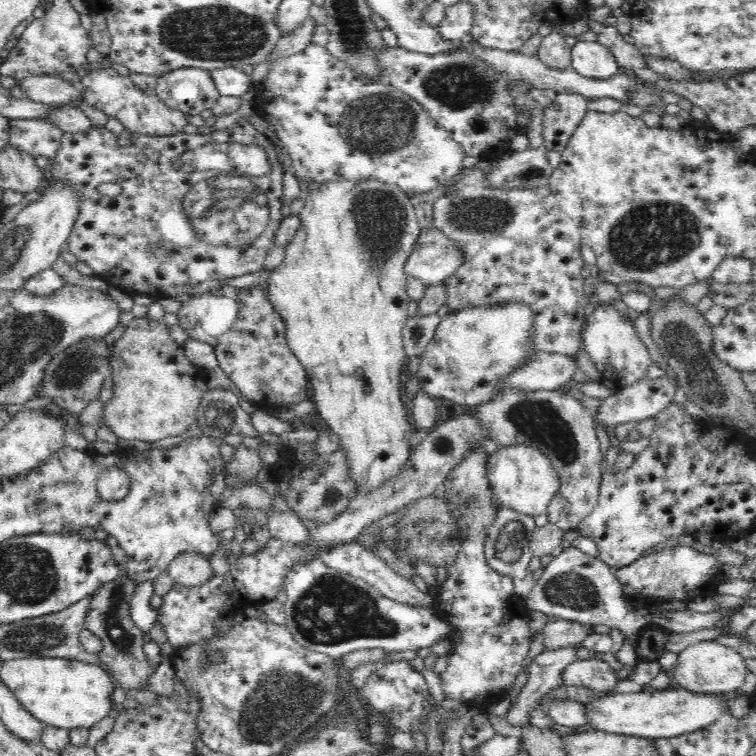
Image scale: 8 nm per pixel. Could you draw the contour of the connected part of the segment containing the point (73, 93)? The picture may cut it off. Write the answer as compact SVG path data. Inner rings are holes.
M25 75L24 78L16 78L14 85L22 90L24 98L29 101L53 106L69 103L76 99L77 95L82 96L82 89L77 91L76 86L69 84L62 77L56 75Z

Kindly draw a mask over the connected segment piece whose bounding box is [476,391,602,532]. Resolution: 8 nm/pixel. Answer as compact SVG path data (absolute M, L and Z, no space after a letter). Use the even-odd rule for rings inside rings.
M538 391L535 393L510 392L503 396L481 403L477 408L476 415L491 426L502 445L510 446L520 443L539 448L552 462L558 474L560 485L557 492L549 500L548 507L544 513L548 517L548 524L558 526L563 532L577 529L580 522L584 521L589 514L595 510L599 500L599 489L601 486L601 452L596 429L594 429L594 416L590 410L584 407L578 398L569 394L560 394L557 391Z

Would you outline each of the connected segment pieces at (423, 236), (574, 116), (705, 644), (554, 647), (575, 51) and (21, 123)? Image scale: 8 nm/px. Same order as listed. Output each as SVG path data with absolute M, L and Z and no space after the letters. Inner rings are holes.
M432 227L420 234L403 271L425 289L431 289L446 280L460 264L461 254L458 254L456 246Z
M579 90L559 93L544 113L542 133L545 147L561 153L588 110L588 98Z
M703 640L690 644L678 654L677 663L671 670L671 688L686 689L701 695L720 695L725 692L737 690L744 684L748 668L745 658L730 646L724 646L715 640Z
M549 619L542 633L543 651L557 651L563 648L577 649L586 638L586 629L576 621Z
M580 42L571 48L571 67L585 77L607 81L618 74L620 65L616 56L602 44Z
M7 118L9 146L36 158L53 158L56 154L60 131L44 120Z

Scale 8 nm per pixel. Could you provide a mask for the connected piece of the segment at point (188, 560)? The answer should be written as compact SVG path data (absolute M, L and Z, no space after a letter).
M182 553L169 564L166 570L176 584L186 588L202 588L214 577L208 559L196 553Z

